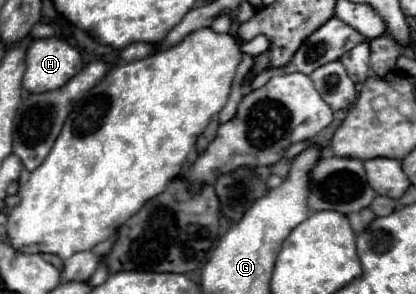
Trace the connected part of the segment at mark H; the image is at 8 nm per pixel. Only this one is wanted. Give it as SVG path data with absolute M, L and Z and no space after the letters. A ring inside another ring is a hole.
M62 38L32 40L26 52L24 88L28 92L48 92L64 86L82 70L80 52Z

